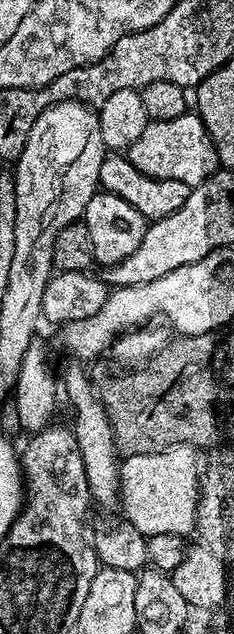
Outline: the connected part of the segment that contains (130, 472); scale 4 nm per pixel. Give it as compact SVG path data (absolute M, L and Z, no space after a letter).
M171 446L153 454L130 454L119 463L120 504L123 517L145 536L161 532L191 535L196 529L196 509L200 503L202 461L197 447Z

